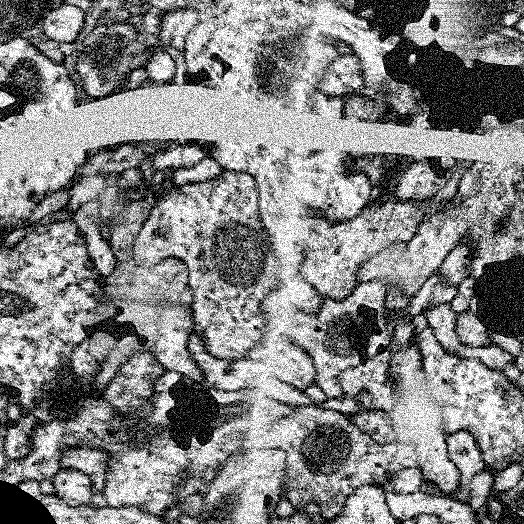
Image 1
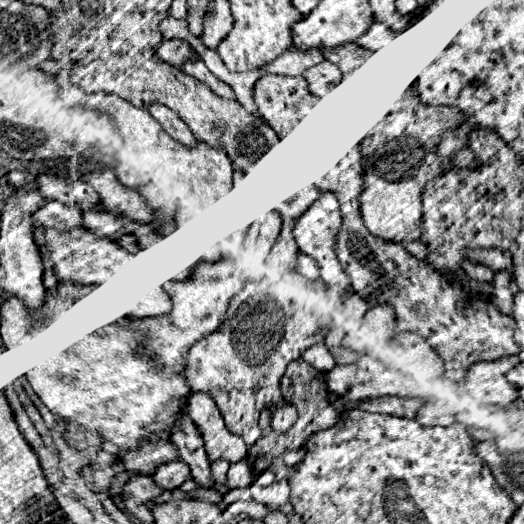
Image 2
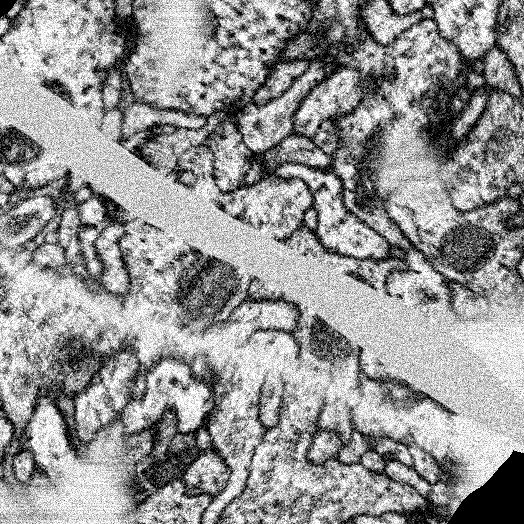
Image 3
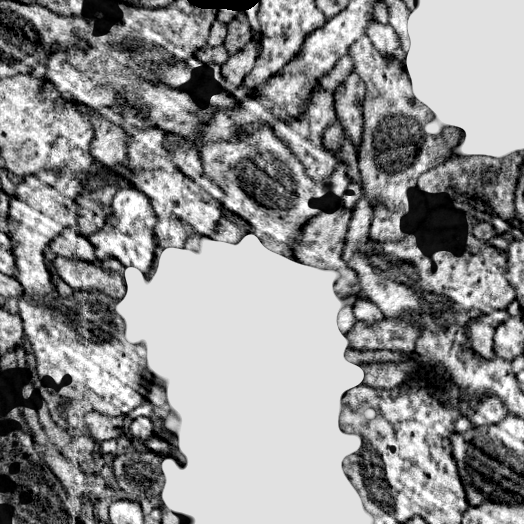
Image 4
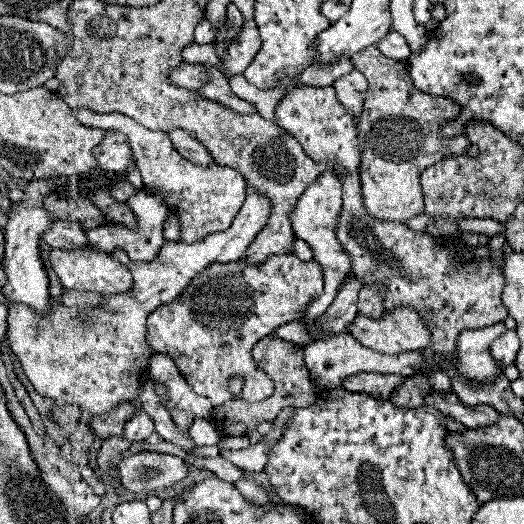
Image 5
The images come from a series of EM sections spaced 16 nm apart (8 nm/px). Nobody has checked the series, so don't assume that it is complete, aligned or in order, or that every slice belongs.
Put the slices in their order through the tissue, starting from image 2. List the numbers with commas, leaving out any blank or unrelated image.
2, 5, 3, 1, 4

